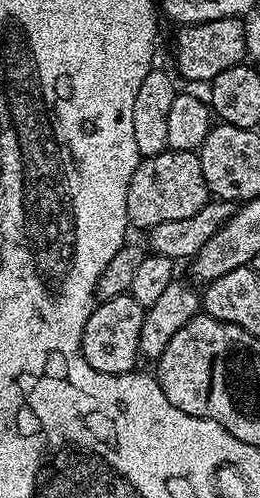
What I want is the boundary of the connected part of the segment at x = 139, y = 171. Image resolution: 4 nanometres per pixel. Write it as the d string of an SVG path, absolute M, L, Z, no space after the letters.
M165 150L159 155L148 155L137 165L133 177L129 181L127 194L127 221L132 228L150 229L165 221L182 221L184 217L193 217L197 209L201 209L209 201L209 192L205 173L201 173L201 161L194 151Z

